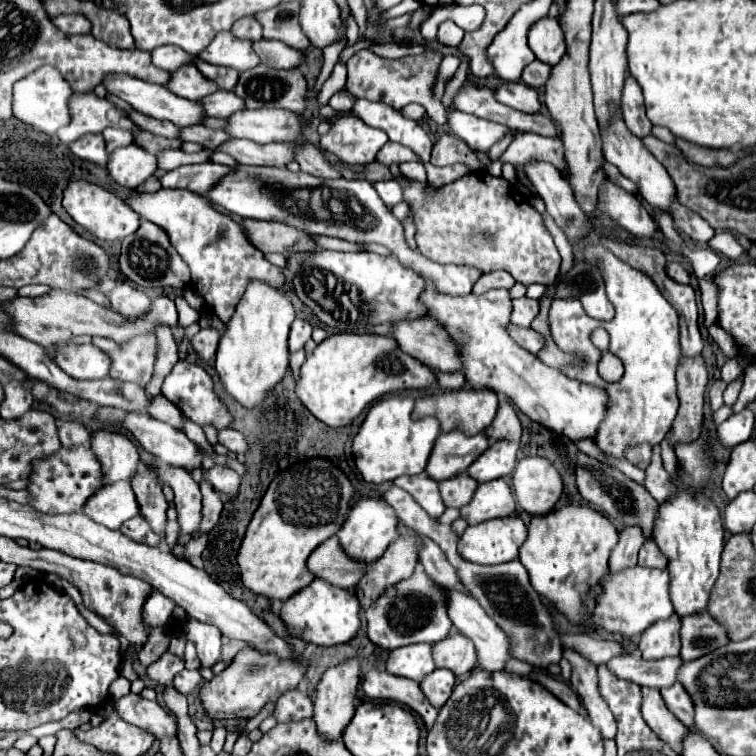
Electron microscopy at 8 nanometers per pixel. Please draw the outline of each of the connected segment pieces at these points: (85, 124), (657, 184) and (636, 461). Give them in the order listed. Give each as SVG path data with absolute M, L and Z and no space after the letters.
M86 92L86 96L72 94L70 96L70 124L66 128L58 130L58 138L64 144L70 144L78 140L84 134L98 134L108 126L130 130L132 134L138 130L138 126L124 114L114 112L120 118L108 118L110 110L114 110L114 104L106 98L98 98L94 92Z
M614 120L614 124L610 124L610 128L606 128L606 132L600 130L600 134L602 134L602 140L604 140L604 158L606 158L610 164L618 166L618 170L638 186L640 196L642 196L648 204L658 206L658 208L662 208L664 212L668 212L668 210L670 210L670 204L672 204L672 198L676 196L674 182L672 182L672 178L668 176L666 168L644 148L642 140L628 132L624 120Z
M636 444L634 448L626 448L626 460L632 462L634 466L638 466L640 470L648 468L650 456L652 456L650 444Z

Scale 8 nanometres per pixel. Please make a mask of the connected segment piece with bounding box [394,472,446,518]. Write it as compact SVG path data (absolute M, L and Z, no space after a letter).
M426 472L416 474L416 476L400 476L398 480L394 480L394 484L398 484L400 488L404 488L406 492L410 492L414 496L414 500L430 514L430 516L440 516L444 512L444 504L438 492L438 482L434 482L432 478L426 476Z

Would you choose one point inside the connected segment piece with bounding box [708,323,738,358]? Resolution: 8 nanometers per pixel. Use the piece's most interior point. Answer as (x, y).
(725, 342)

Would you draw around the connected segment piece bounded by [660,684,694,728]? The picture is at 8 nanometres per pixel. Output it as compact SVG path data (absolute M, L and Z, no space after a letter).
M674 684L670 688L662 688L660 690L668 710L688 728L694 728L694 702L690 700L690 696L686 696L686 690L682 688L682 684Z

